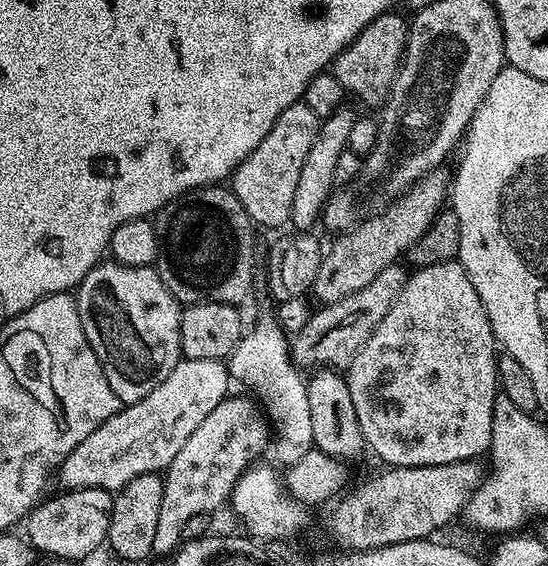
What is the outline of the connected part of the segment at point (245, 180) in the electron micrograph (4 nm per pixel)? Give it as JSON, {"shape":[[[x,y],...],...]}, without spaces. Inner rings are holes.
{"shape":[[[305,103],[291,104],[277,118],[273,130],[261,138],[261,146],[253,150],[235,167],[229,187],[245,206],[252,225],[263,228],[279,228],[291,218],[293,194],[297,194],[297,181],[301,178],[301,166],[319,133],[320,117]],[[260,224],[260,225],[259,225]]]}

